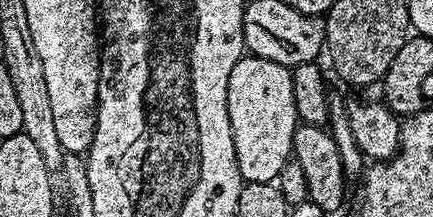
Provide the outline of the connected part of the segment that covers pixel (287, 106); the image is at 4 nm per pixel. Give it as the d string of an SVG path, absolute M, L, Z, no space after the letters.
M251 54L241 56L234 70L230 70L228 113L241 181L273 183L294 156L292 143L298 117L292 69Z

